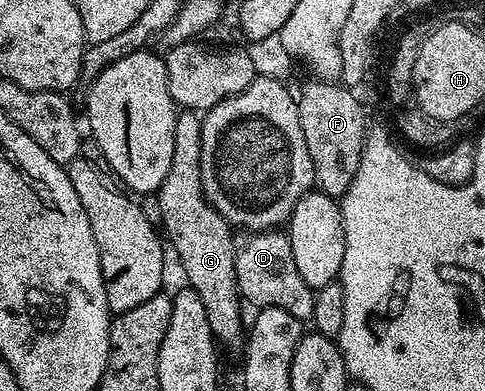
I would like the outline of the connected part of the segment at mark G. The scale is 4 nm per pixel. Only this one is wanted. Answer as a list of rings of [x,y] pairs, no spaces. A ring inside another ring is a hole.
[[[180,110],[175,117],[173,133],[173,165],[169,177],[159,186],[159,215],[163,218],[162,230],[166,242],[175,250],[183,266],[186,286],[201,297],[205,313],[209,317],[209,329],[216,340],[223,343],[242,344],[245,339],[245,319],[237,273],[235,272],[235,235],[231,224],[226,223],[209,205],[201,185],[201,129],[203,120],[194,110]],[[167,230],[167,235],[166,231]],[[243,306],[243,307],[242,307]]]

